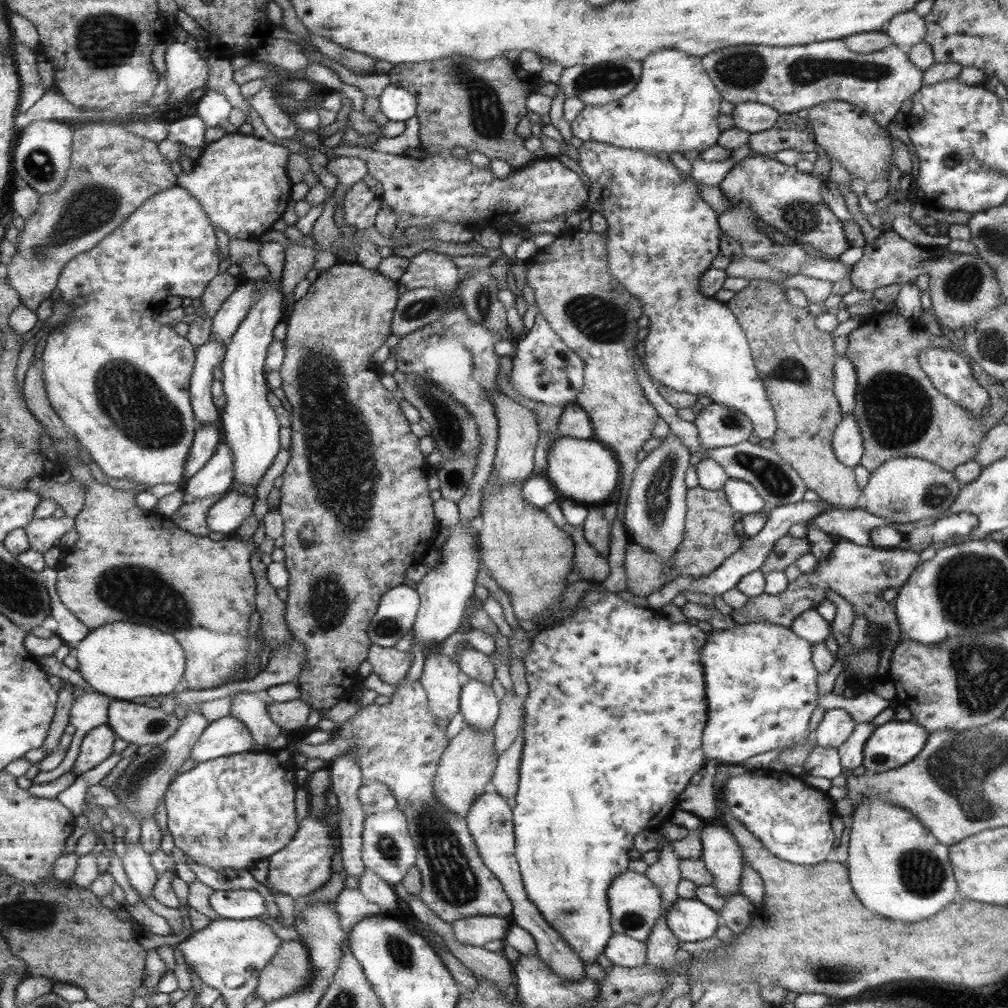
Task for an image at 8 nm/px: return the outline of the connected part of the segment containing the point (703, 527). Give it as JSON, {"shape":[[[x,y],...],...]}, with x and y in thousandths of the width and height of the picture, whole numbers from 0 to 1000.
{"shape":[[[691,481],[681,486],[680,531],[672,550],[669,550],[667,562],[672,570],[688,574],[702,571],[719,554],[731,547],[739,535],[743,535],[743,532],[733,532],[727,526],[726,508],[716,485],[704,487]]]}

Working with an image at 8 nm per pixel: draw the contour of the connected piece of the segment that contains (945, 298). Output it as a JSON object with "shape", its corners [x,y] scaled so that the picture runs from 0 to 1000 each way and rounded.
{"shape":[[[876,226],[868,238],[856,244],[853,258],[844,264],[843,279],[848,288],[867,289],[868,287],[907,279],[912,272],[922,274],[921,289],[924,308],[934,327],[948,325],[957,327],[971,321],[989,303],[995,302],[994,285],[987,276],[987,270],[975,257],[965,252],[941,249],[934,245],[911,245],[896,238],[886,228]]]}

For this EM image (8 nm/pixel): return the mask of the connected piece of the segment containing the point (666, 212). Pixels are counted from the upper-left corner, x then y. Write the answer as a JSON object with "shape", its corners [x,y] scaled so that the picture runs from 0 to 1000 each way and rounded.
{"shape":[[[578,141],[573,147],[574,152],[574,167],[578,171],[578,175],[582,177],[582,183],[584,183],[583,195],[579,202],[580,207],[585,211],[592,210],[596,212],[602,221],[601,238],[603,243],[603,257],[605,258],[605,270],[610,277],[616,281],[626,293],[630,296],[634,296],[634,300],[638,302],[638,313],[642,313],[643,328],[641,334],[638,336],[638,356],[640,356],[640,365],[646,375],[653,382],[664,383],[670,388],[674,388],[680,391],[686,391],[688,393],[701,393],[706,400],[715,401],[715,403],[723,403],[727,407],[739,411],[741,415],[745,417],[748,423],[748,432],[755,437],[764,436],[769,433],[769,429],[772,429],[772,419],[769,416],[768,405],[765,403],[763,393],[760,391],[759,383],[753,377],[752,369],[749,362],[747,362],[747,356],[745,356],[744,346],[739,332],[729,316],[729,313],[723,308],[720,301],[716,301],[708,295],[700,295],[693,291],[691,287],[691,276],[695,274],[695,270],[699,270],[701,266],[705,264],[705,258],[713,250],[713,230],[711,228],[712,220],[709,210],[693,196],[693,190],[691,190],[691,183],[685,172],[674,172],[672,167],[666,163],[665,158],[656,161],[651,154],[643,153],[641,150],[636,149],[622,149],[617,146],[604,145],[601,142],[594,141]]]}

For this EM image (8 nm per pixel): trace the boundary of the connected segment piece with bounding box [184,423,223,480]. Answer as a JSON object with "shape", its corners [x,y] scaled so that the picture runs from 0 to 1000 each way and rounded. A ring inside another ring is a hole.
{"shape":[[[205,420],[193,424],[192,437],[189,438],[188,452],[185,454],[183,476],[188,475],[201,464],[220,437],[217,420]]]}

